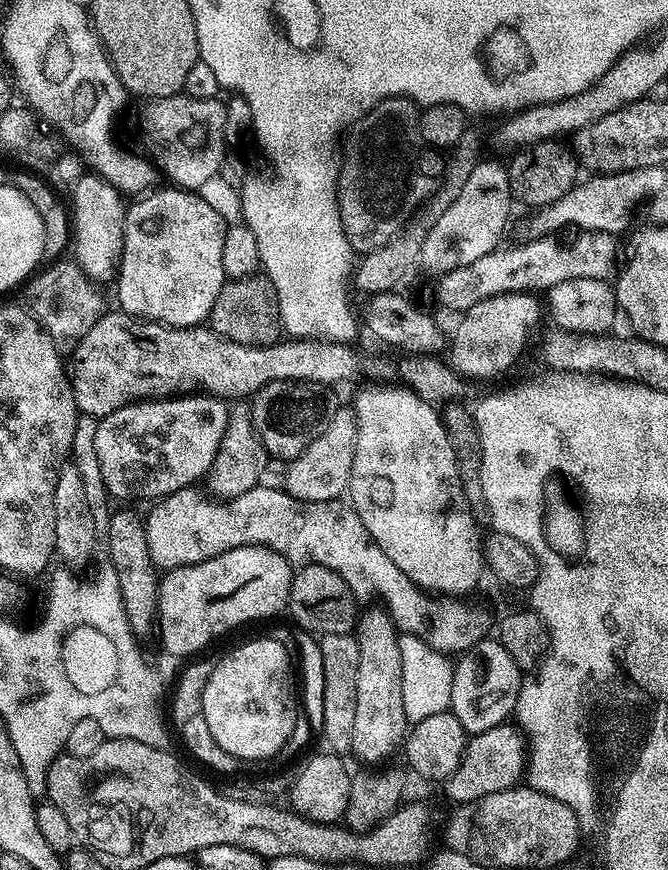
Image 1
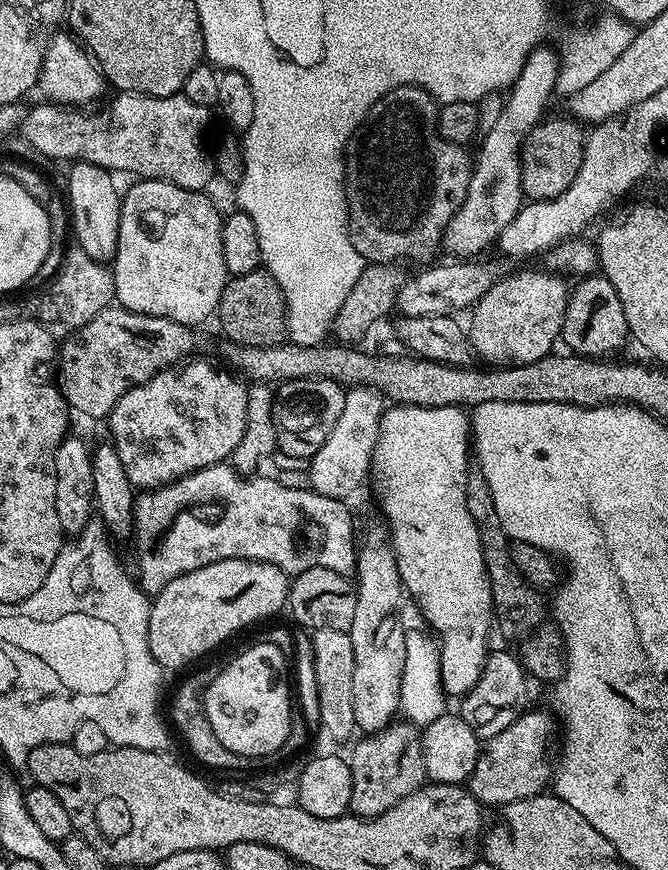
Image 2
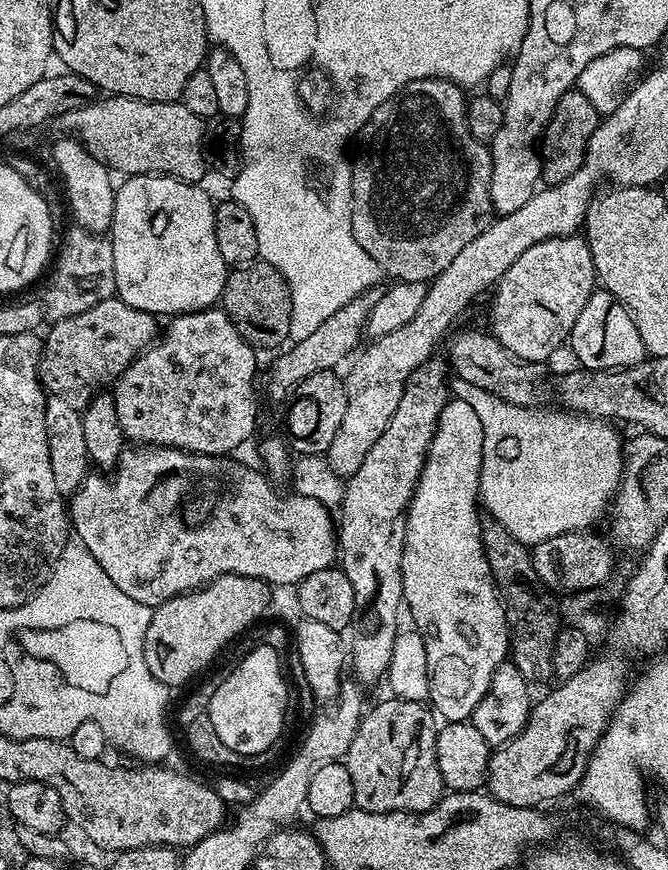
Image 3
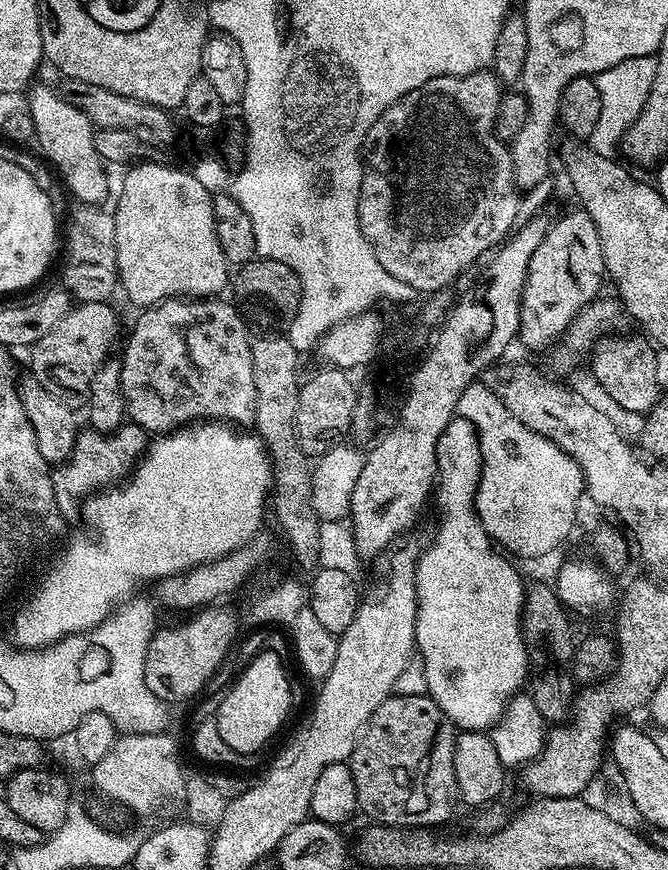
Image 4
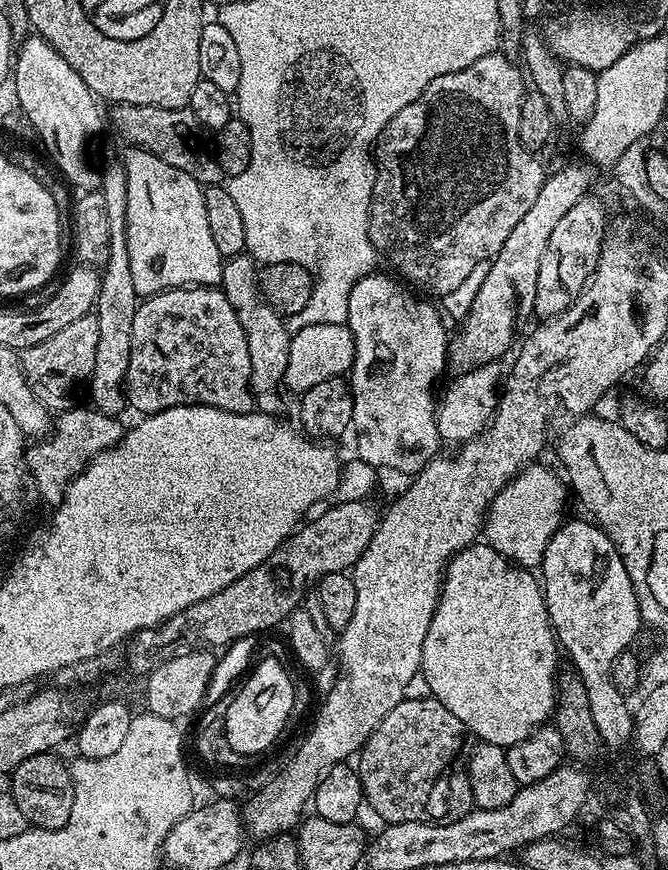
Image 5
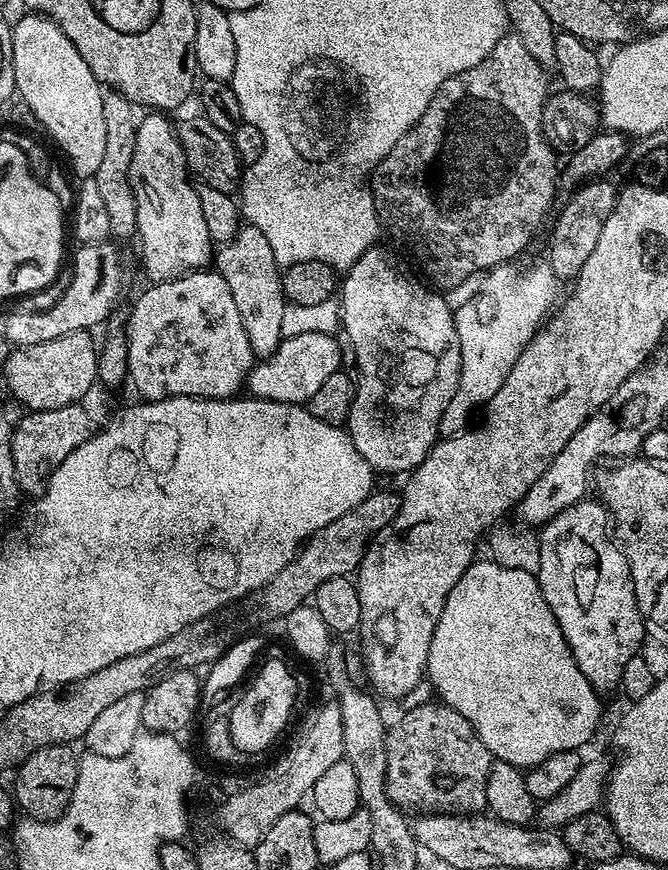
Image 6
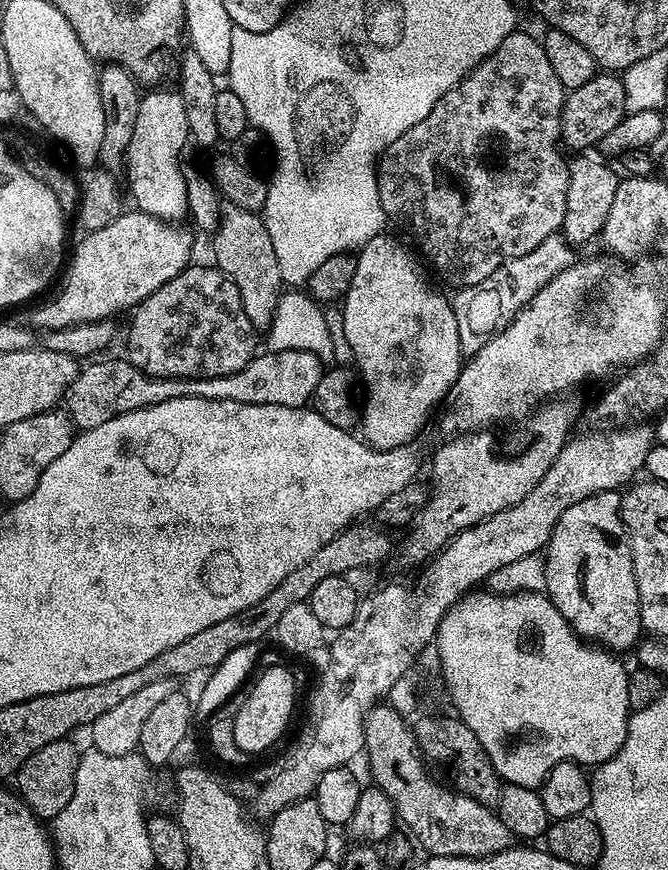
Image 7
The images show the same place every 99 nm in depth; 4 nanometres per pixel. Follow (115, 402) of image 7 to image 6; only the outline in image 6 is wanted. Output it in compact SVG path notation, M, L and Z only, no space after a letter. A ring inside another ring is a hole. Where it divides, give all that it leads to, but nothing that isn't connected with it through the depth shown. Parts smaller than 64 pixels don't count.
M294 334L285 336L281 340L278 350L274 354L263 357L259 362L253 363L249 372L246 388L257 400L273 400L274 402L286 402L287 404L307 405L310 398L314 398L316 391L322 387L322 382L330 378L330 374L341 371L340 344L337 337L332 334Z

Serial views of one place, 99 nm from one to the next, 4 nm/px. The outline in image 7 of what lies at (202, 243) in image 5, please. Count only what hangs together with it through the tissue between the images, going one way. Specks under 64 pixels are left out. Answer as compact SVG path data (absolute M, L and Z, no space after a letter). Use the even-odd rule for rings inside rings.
M160 86L141 95L138 119L134 122L134 138L126 157L128 188L136 199L135 207L141 212L156 216L160 220L180 222L188 216L186 182L180 155L184 143L189 143L186 110L179 91Z

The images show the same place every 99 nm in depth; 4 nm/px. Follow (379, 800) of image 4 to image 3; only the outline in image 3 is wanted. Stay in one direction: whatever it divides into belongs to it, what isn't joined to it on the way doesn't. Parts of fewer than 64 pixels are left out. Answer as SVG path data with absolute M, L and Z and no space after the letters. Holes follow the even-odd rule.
M393 696L387 699L367 709L342 761L346 770L350 770L350 782L354 782L352 803L367 812L425 812L446 795L442 770L438 770L437 717L427 703Z

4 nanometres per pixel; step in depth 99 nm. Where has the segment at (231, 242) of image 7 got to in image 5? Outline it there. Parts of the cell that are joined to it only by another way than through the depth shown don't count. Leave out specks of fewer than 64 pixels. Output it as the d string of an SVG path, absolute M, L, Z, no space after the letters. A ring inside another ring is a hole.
M247 254L230 256L224 260L219 287L226 294L238 322L242 322L242 334L246 334L246 350L250 350L250 386L255 407L262 412L283 413L284 400L280 392L284 388L286 362L290 362L290 331L285 317L270 306L260 293L260 268Z

